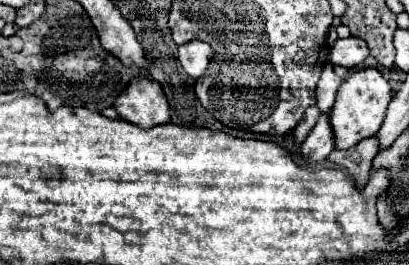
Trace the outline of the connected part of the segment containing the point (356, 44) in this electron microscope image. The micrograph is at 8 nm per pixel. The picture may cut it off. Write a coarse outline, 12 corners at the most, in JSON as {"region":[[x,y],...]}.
{"region":[[359,37],[337,39],[331,61],[353,69],[369,57]]}

